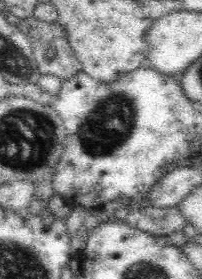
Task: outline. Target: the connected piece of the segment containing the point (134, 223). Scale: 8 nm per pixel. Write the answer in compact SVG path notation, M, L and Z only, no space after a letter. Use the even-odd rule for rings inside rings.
M178 207L132 209L125 221L131 227L157 236L165 236L182 230L186 223L185 217Z

